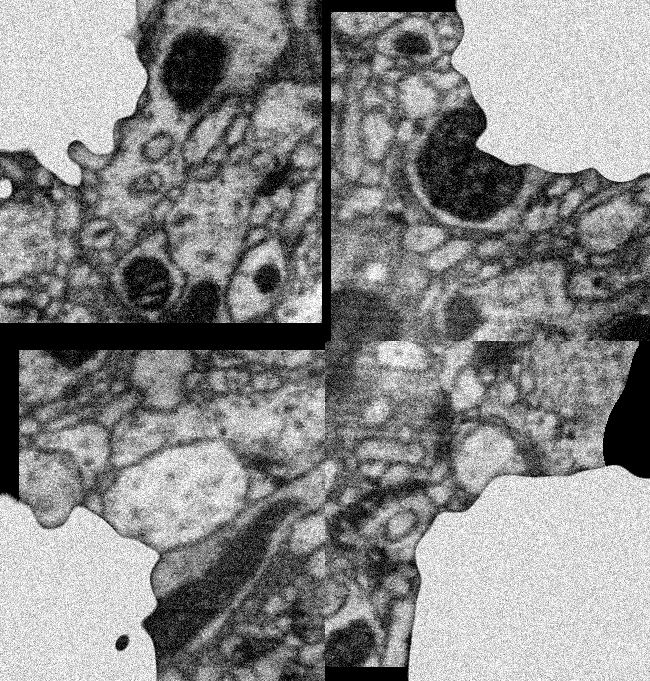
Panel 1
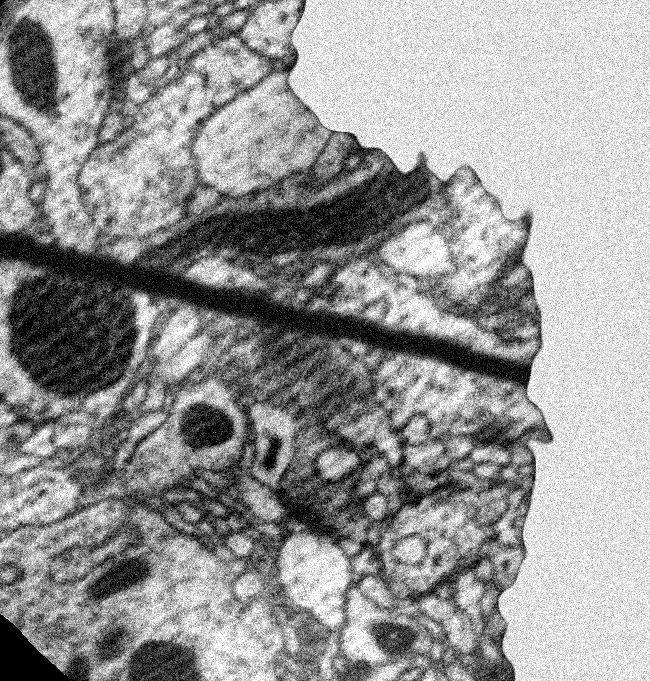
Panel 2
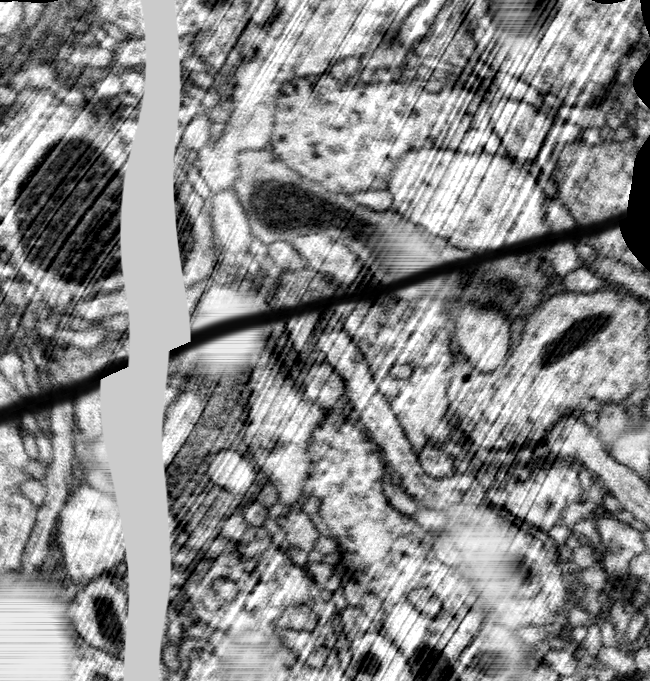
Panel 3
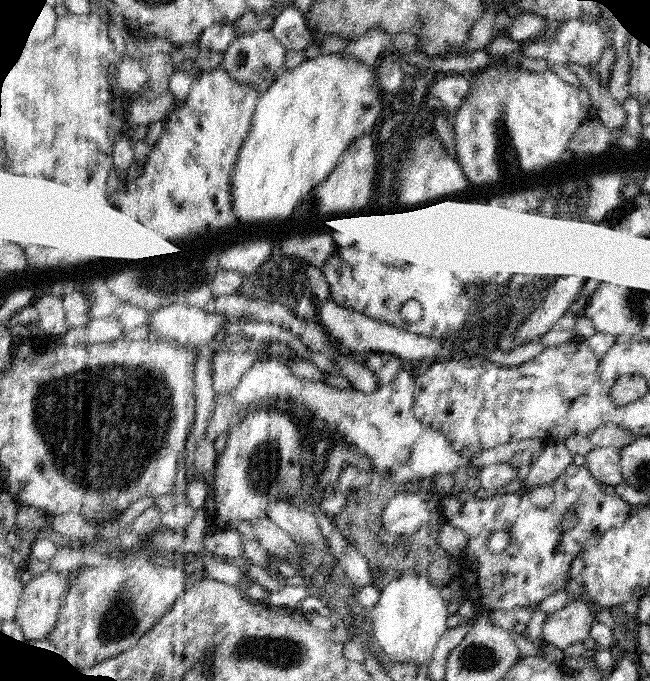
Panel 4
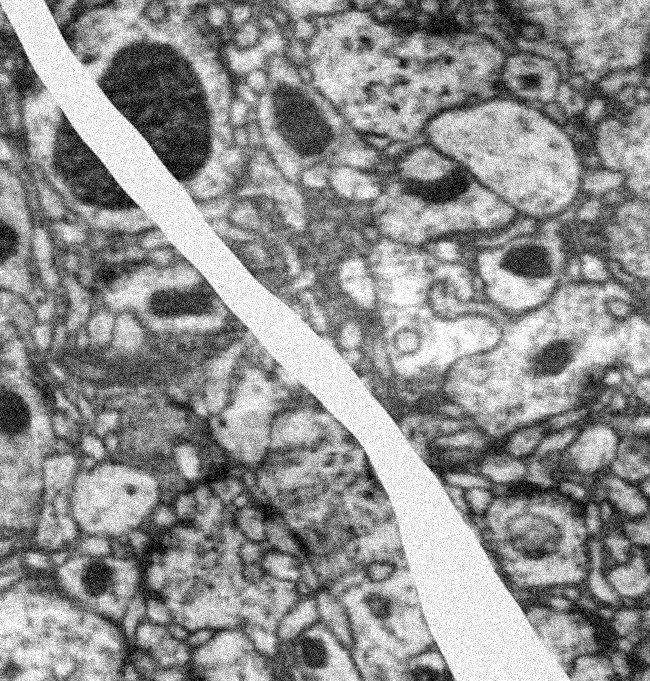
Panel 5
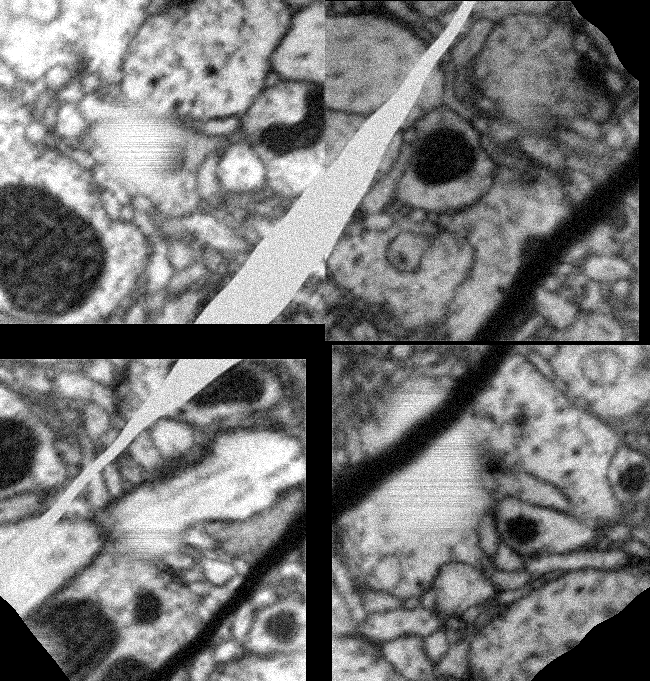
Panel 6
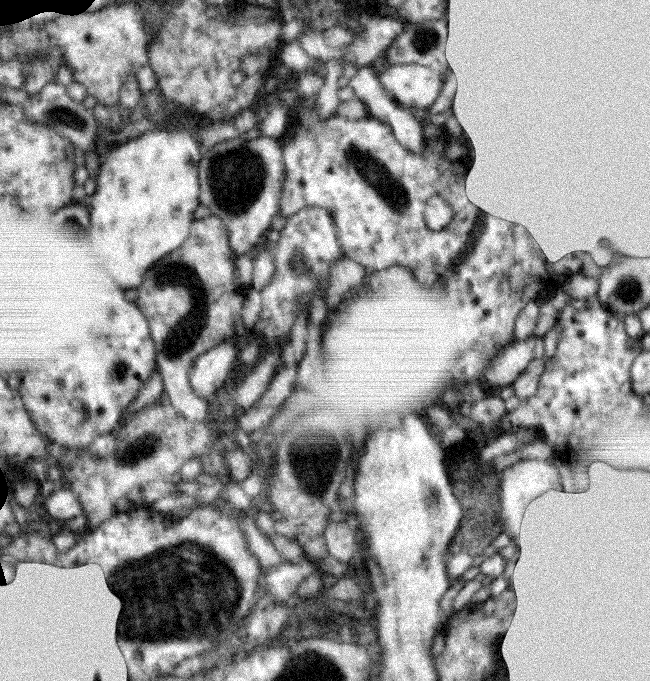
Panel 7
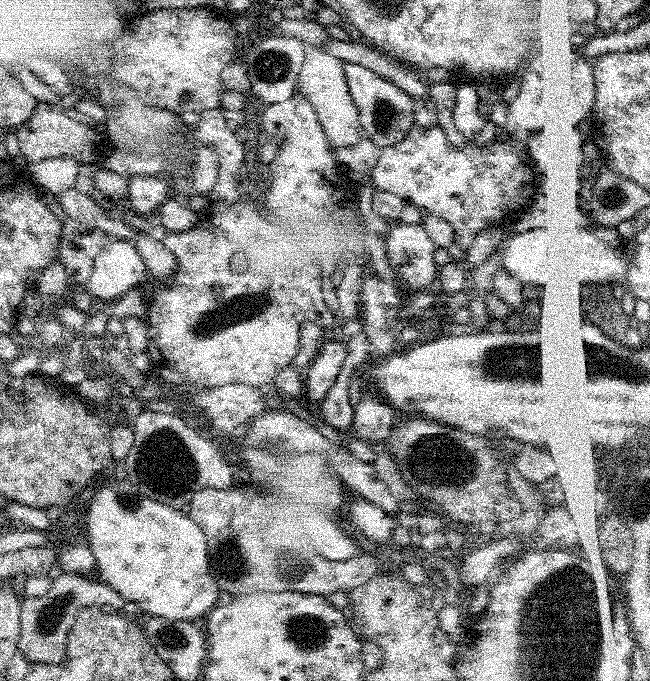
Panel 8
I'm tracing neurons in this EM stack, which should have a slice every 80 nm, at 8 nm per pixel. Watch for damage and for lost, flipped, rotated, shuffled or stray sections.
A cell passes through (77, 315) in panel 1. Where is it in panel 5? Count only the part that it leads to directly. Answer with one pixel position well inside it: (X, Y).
(593, 679)

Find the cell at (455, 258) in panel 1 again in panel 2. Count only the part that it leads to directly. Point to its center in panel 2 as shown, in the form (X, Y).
(175, 371)

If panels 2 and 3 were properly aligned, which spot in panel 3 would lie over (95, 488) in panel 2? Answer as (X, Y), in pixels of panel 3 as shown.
(0, 350)

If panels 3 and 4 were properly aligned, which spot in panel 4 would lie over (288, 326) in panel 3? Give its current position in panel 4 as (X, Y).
(323, 356)

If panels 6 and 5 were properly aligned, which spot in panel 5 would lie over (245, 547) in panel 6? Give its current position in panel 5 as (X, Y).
(115, 439)

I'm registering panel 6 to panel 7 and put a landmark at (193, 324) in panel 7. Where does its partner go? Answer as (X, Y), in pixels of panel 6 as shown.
(276, 139)

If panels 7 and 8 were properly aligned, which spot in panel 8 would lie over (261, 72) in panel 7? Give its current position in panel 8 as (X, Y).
(75, 408)

